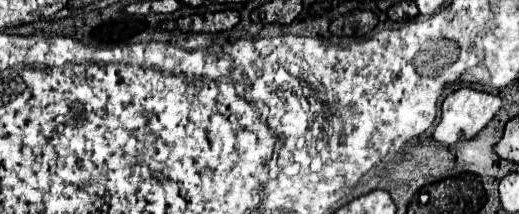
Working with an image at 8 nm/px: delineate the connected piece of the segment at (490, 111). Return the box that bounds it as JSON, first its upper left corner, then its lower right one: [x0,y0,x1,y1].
[432,88,502,144]

